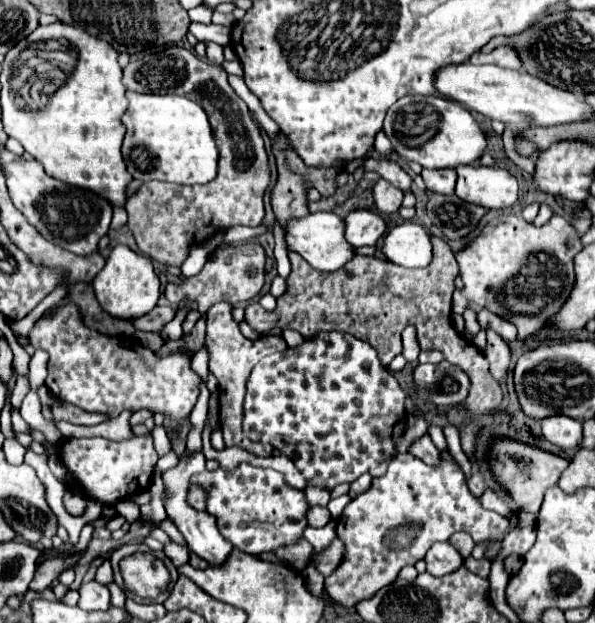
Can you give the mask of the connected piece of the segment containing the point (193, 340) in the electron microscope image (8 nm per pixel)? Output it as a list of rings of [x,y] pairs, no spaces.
[[[202,317],[196,325],[194,325],[194,331],[184,337],[184,347],[192,347],[192,351],[198,351],[202,345],[204,345],[204,339],[206,339],[206,319]]]

